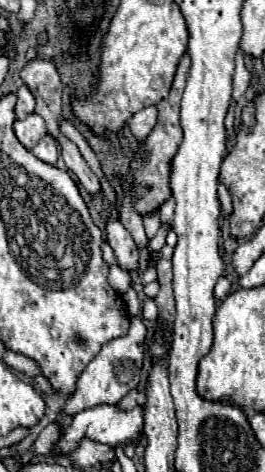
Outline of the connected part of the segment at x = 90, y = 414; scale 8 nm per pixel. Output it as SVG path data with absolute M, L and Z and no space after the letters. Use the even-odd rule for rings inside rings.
M99 405L99 407L91 407L85 409L81 413L77 413L71 421L71 425L67 425L63 429L63 439L59 439L59 443L55 443L55 447L59 447L59 451L75 451L75 447L79 447L79 439L91 439L97 443L105 443L105 445L121 445L125 441L133 441L139 437L143 429L143 407L135 407L133 411L119 411L115 405Z

